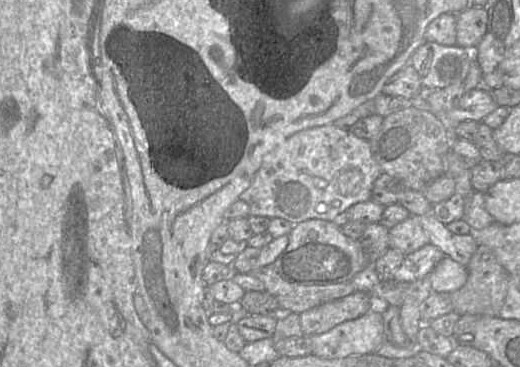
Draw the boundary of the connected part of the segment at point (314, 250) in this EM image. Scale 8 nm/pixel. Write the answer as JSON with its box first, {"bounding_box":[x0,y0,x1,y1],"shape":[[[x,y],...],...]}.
{"bounding_box":[249,219,367,315],"shape":[[[323,219],[294,225],[288,239],[287,247],[274,262],[249,273],[263,282],[265,291],[277,299],[279,308],[299,315],[356,291],[351,279],[367,266],[359,240],[347,237],[333,221]]]}

